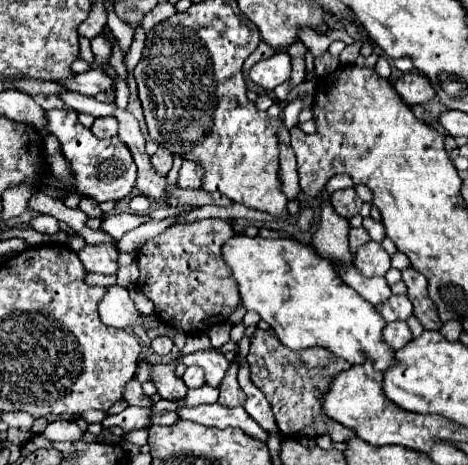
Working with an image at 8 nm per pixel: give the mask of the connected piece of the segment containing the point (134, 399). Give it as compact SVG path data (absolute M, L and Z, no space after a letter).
M132 379L130 383L124 385L124 395L122 397L128 401L128 405L138 405L138 407L150 407L152 405L150 397L144 395L144 391L142 391L142 387L136 379Z

